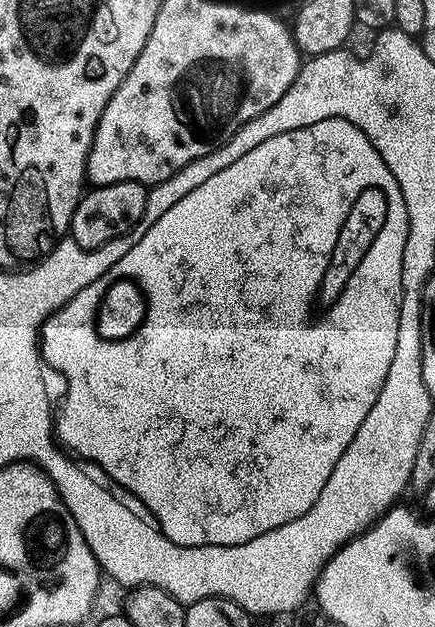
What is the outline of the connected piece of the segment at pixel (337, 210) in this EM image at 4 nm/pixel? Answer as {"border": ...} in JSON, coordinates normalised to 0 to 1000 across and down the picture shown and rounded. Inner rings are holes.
{"border":[[[752,190],[752,191],[749,191],[749,193],[731,193],[731,195],[729,195],[729,196],[724,196],[724,198],[722,198],[722,199],[713,199],[713,201],[710,201],[710,203],[697,203],[697,204],[694,204],[694,206],[674,206],[674,207],[671,207],[671,209],[660,209],[660,211],[657,211],[657,212],[639,212],[639,214],[634,214],[634,215],[625,215],[625,217],[621,217],[621,219],[618,219],[618,220],[616,220],[616,222],[614,222],[614,223],[611,223],[611,225],[602,225],[602,226],[600,226],[600,228],[582,228],[582,230],[579,230],[579,236],[575,236],[575,239],[570,239],[570,242],[568,242],[568,244],[566,244],[566,246],[563,246],[563,247],[559,247],[559,249],[556,249],[556,250],[547,250],[547,252],[545,252],[545,254],[540,254],[540,255],[538,255],[538,257],[536,257],[536,258],[533,258],[533,260],[531,260],[531,262],[529,262],[529,263],[520,263],[520,265],[517,265],[517,266],[513,266],[513,270],[510,270],[510,271],[508,271],[508,273],[503,273],[503,274],[501,274],[501,276],[492,276],[492,278],[490,278],[490,279],[485,279],[485,282],[480,282],[480,285],[464,285],[464,287],[462,287],[462,289],[460,289],[460,293],[455,293],[455,297],[451,297],[451,300],[448,300],[448,301],[446,301],[446,303],[444,303],[444,305],[439,305],[439,306],[437,306],[437,308],[428,308],[428,311],[425,311],[425,313],[423,313],[423,314],[418,314],[418,317],[416,317],[416,319],[411,319],[411,321],[407,321],[407,324],[405,324],[405,325],[402,325],[402,327],[398,327],[398,330],[395,330],[395,332],[391,332],[391,333],[384,333],[384,337],[382,337],[382,340],[372,340],[372,343],[370,343],[370,344],[368,344],[368,346],[363,346],[363,348],[361,348],[361,349],[359,349],[359,351],[354,351],[354,352],[349,352],[349,354],[347,354],[347,356],[345,356],[345,360],[343,360],[343,362],[340,362],[340,364],[345,364],[345,365],[343,365],[343,368],[340,368],[340,370],[336,370],[336,372],[333,372],[333,375],[331,375],[331,376],[326,376],[326,378],[324,378],[324,381],[322,381],[322,383],[317,383],[317,384],[315,384],[315,388],[313,388],[313,389],[310,389],[310,386],[306,386],[306,388],[303,388],[303,389],[301,389],[301,392],[297,392],[297,396],[294,396],[294,400],[292,400],[292,402],[287,402],[287,404],[285,404],[285,407],[283,407],[283,408],[278,408],[278,411],[276,411],[276,413],[274,413],[274,415],[271,415],[271,416],[269,416],[269,419],[267,419],[267,421],[262,421],[262,423],[260,423],[260,424],[257,424],[257,426],[251,426],[251,427],[248,427],[248,431],[246,431],[246,432],[241,432],[241,434],[239,434],[239,437],[234,437],[234,439],[228,439],[228,440],[225,440],[225,442],[223,442],[223,443],[221,443],[221,445],[218,445],[218,448],[216,448],[216,450],[211,450],[211,451],[209,451],[209,453],[207,453],[207,455],[198,455],[198,461],[189,461],[189,463],[186,463],[186,464],[182,464],[182,466],[179,466],[179,467],[177,467],[177,469],[175,469],[175,472],[170,472],[170,474],[168,474],[168,477],[163,477],[163,480],[161,480],[161,482],[159,482],[159,483],[152,483],[152,485],[147,485],[147,488],[145,488],[145,490],[140,490],[140,491],[136,491],[136,494],[131,494],[131,496],[129,496],[129,498],[126,498],[126,499],[122,499],[122,501],[117,501],[117,502],[113,502],[113,504],[110,504],[110,507],[108,507],[108,509],[103,509],[103,512],[101,512],[101,518],[99,518],[99,523],[97,523],[97,573],[99,573],[99,577],[101,577],[101,579],[103,579],[103,581],[110,581],[110,584],[115,584],[115,585],[122,585],[122,587],[124,587],[124,589],[145,589],[145,590],[147,590],[147,593],[154,593],[154,596],[156,596],[156,604],[163,604],[163,630],[156,630],[156,638],[154,638],[154,644],[152,644],[152,646],[149,646],[149,648],[145,648],[145,654],[143,654],[143,665],[140,665],[140,667],[136,667],[136,670],[138,670],[138,676],[136,676],[136,678],[138,678],[138,683],[140,683],[140,684],[143,684],[143,689],[145,689],[145,695],[147,695],[147,700],[154,700],[154,702],[156,702],[156,707],[163,707],[163,710],[166,710],[166,711],[168,711],[168,713],[175,713],[175,715],[177,715],[177,718],[184,718],[184,719],[186,719],[186,724],[195,724],[195,726],[202,726],[202,732],[221,732],[221,738],[230,738],[230,745],[239,745],[239,751],[257,751],[257,758],[264,758],[264,759],[267,759],[267,762],[269,762],[269,764],[276,764],[276,767],[278,767],[278,770],[292,770],[292,774],[294,774],[294,777],[303,777],[303,781],[306,781],[306,783],[320,783],[320,785],[322,785],[322,789],[326,789],[326,791],[329,791],[329,793],[331,793],[331,796],[338,796],[338,799],[340,799],[340,804],[347,804],[347,807],[349,807],[349,812],[352,812],[352,813],[359,813],[359,817],[361,817],[361,821],[368,821],[368,828],[375,828],[375,833],[377,833],[377,845],[379,845],[379,847],[384,847],[384,850],[386,850],[386,853],[391,853],[391,855],[393,855],[393,856],[395,856],[395,860],[405,860],[405,861],[411,861],[411,866],[418,866],[418,868],[421,868],[421,869],[439,869],[439,868],[444,868],[444,866],[451,866],[451,868],[453,868],[453,869],[457,869],[457,871],[478,871],[478,869],[529,869],[529,871],[533,871],[533,869],[552,869],[552,868],[554,868],[554,864],[556,864],[556,863],[572,863],[572,860],[577,860],[577,856],[582,856],[582,855],[586,855],[586,853],[589,853],[589,850],[591,850],[591,848],[595,848],[595,847],[618,847],[618,844],[623,844],[623,842],[628,842],[628,839],[630,839],[630,837],[648,837],[648,836],[653,836],[653,834],[655,834],[655,831],[660,831],[660,829],[664,829],[664,828],[667,828],[667,826],[674,826],[674,825],[687,825],[687,823],[690,823],[690,821],[692,821],[692,818],[697,818],[697,815],[699,815],[699,812],[701,812],[701,809],[703,809],[703,807],[713,807],[713,805],[722,805],[722,799],[731,799],[731,786],[740,786],[740,774],[749,774],[749,761],[759,761],[759,754],[768,754],[768,742],[777,742],[777,729],[786,729],[786,722],[795,722],[795,716],[798,716],[798,715],[800,715],[800,711],[802,711],[802,710],[805,710],[805,703],[814,703],[814,691],[823,691],[823,678],[832,678],[832,671],[841,671],[841,659],[851,659],[851,652],[860,652],[860,640],[869,640],[869,627],[871,627],[871,625],[874,625],[874,622],[876,622],[876,620],[878,620],[878,614],[880,614],[880,612],[883,612],[883,609],[885,609],[885,608],[887,608],[887,595],[897,595],[897,576],[906,576],[906,557],[908,557],[908,555],[910,555],[910,552],[913,552],[913,550],[915,550],[915,525],[917,525],[917,490],[920,490],[920,488],[922,488],[922,486],[924,486],[924,397],[926,397],[926,396],[929,396],[929,392],[931,392],[931,391],[933,391],[933,372],[936,372],[936,370],[938,370],[938,341],[936,341],[936,340],[933,340],[933,327],[931,327],[931,325],[929,325],[929,324],[926,324],[926,321],[920,321],[920,322],[910,322],[910,324],[855,324],[855,317],[853,317],[853,311],[855,311],[855,305],[853,305],[853,301],[855,301],[855,300],[860,300],[860,298],[864,298],[864,297],[869,297],[869,295],[871,295],[871,292],[874,292],[874,273],[876,273],[876,274],[878,274],[878,262],[876,262],[876,258],[874,258],[874,252],[871,252],[871,250],[869,250],[869,244],[860,244],[860,242],[857,242],[857,241],[855,241],[855,228],[853,228],[853,225],[851,225],[851,223],[848,223],[848,222],[841,222],[841,220],[837,220],[837,215],[834,215],[834,214],[832,214],[832,212],[830,212],[830,209],[828,209],[828,206],[825,206],[825,204],[821,204],[821,203],[809,203],[809,201],[807,201],[807,199],[805,199],[805,193],[802,193],[802,191],[800,191],[800,190]]]}

